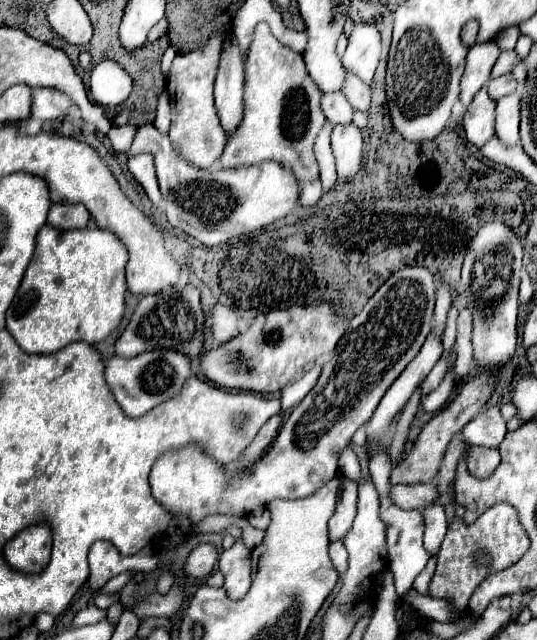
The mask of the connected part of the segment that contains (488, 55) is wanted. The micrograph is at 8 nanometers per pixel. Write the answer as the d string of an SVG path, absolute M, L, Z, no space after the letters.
M474 27L464 28L461 36L462 41L468 44L469 51L466 56L466 70L460 82L460 100L468 108L476 92L490 80L490 70L496 64L502 50L496 46L496 42L478 43L477 29Z

